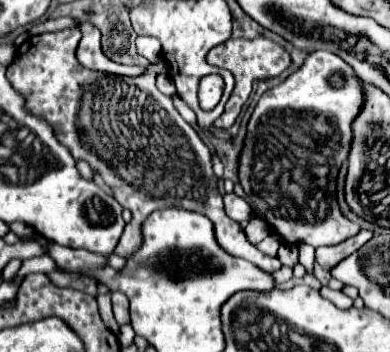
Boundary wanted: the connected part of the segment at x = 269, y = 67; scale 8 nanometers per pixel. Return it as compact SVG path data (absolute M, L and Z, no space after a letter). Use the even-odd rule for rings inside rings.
M260 36L254 38L254 40L230 38L230 40L222 42L220 46L212 48L212 50L208 52L208 62L213 66L230 70L230 72L234 74L234 78L236 78L236 88L234 88L234 94L230 96L228 104L226 104L224 114L212 124L214 128L228 130L228 128L236 122L236 118L238 118L242 106L246 104L246 100L248 100L250 92L252 92L252 82L254 82L254 80L270 80L270 78L280 76L280 74L290 66L291 57L282 46L274 43L272 40L268 40L268 38Z

